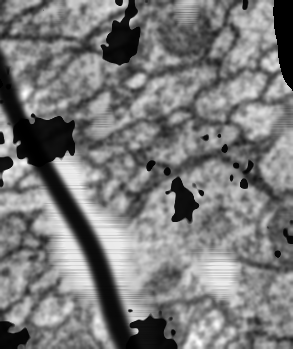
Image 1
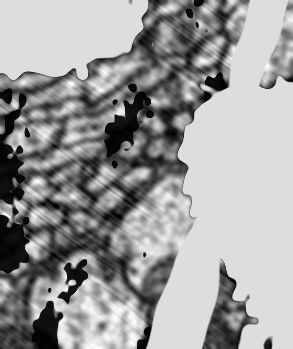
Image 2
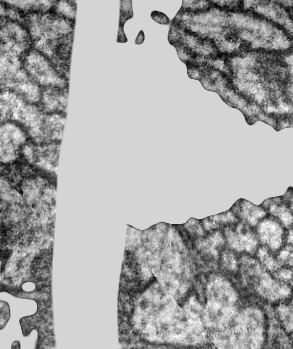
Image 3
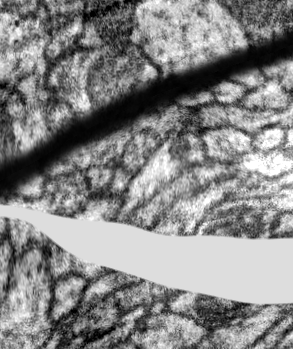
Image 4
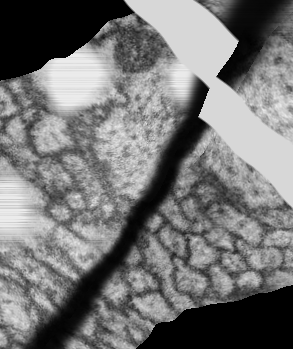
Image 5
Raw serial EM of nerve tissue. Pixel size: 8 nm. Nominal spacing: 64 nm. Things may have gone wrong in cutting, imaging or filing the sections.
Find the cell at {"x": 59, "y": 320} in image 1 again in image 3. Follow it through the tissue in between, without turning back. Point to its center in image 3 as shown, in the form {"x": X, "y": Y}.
{"x": 292, "y": 319}

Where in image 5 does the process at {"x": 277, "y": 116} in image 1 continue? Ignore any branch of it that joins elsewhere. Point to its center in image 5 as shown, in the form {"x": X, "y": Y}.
{"x": 52, "y": 134}

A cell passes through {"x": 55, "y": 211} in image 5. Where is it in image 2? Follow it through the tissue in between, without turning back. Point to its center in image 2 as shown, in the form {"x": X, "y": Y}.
{"x": 154, "y": 122}

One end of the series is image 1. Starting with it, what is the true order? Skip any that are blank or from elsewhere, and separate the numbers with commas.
1, 3, 2, 4, 5

